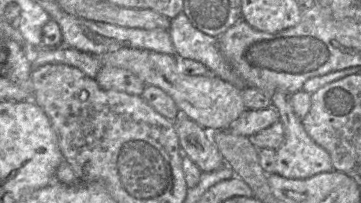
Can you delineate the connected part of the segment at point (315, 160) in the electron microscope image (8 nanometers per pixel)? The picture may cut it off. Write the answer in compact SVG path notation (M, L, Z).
M275 90L270 94L271 106L279 114L285 136L283 144L276 150L275 174L287 179L307 179L319 173L333 171L330 155L308 136L302 125L302 119L293 111L290 96L282 90Z

